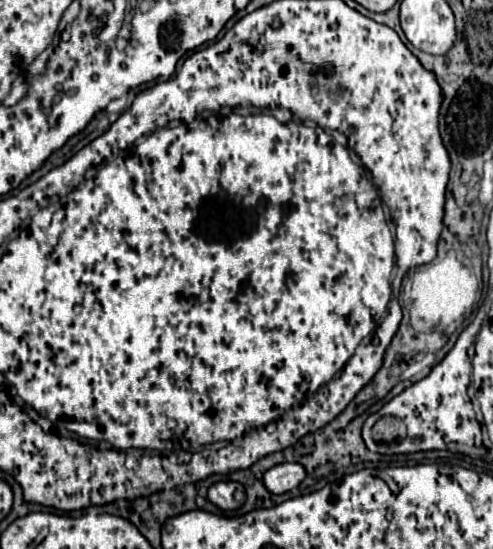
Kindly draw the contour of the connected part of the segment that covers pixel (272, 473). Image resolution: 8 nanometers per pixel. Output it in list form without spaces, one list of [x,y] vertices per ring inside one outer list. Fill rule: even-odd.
[[[283,462],[273,468],[269,468],[263,476],[263,482],[269,492],[273,494],[283,494],[299,486],[305,478],[305,468],[297,462]]]

